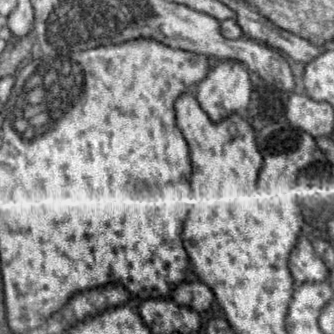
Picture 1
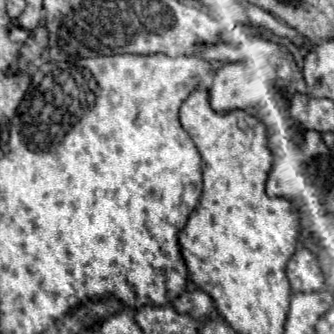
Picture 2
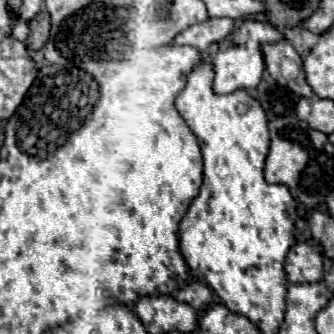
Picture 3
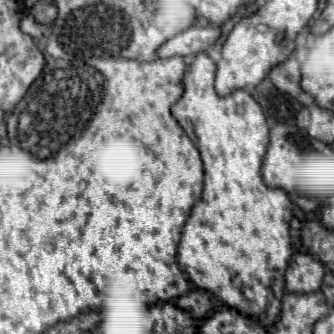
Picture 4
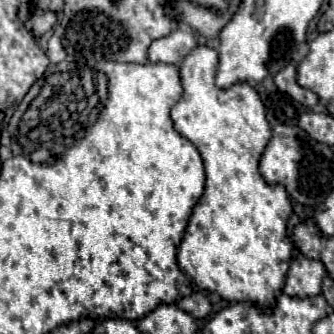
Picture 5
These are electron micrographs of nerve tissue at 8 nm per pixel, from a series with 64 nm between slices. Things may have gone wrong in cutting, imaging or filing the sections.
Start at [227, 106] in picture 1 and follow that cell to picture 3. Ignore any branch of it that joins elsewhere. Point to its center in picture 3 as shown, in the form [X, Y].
[241, 67]

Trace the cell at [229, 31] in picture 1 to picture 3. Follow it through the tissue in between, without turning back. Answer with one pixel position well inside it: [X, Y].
[217, 30]

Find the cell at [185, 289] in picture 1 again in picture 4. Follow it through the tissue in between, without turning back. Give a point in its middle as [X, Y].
[197, 303]

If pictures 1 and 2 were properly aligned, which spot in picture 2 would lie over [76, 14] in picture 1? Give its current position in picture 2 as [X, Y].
[83, 19]

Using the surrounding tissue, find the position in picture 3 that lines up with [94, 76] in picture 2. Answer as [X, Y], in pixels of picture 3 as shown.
[91, 77]

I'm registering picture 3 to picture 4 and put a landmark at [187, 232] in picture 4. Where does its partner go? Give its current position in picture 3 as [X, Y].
[188, 226]

